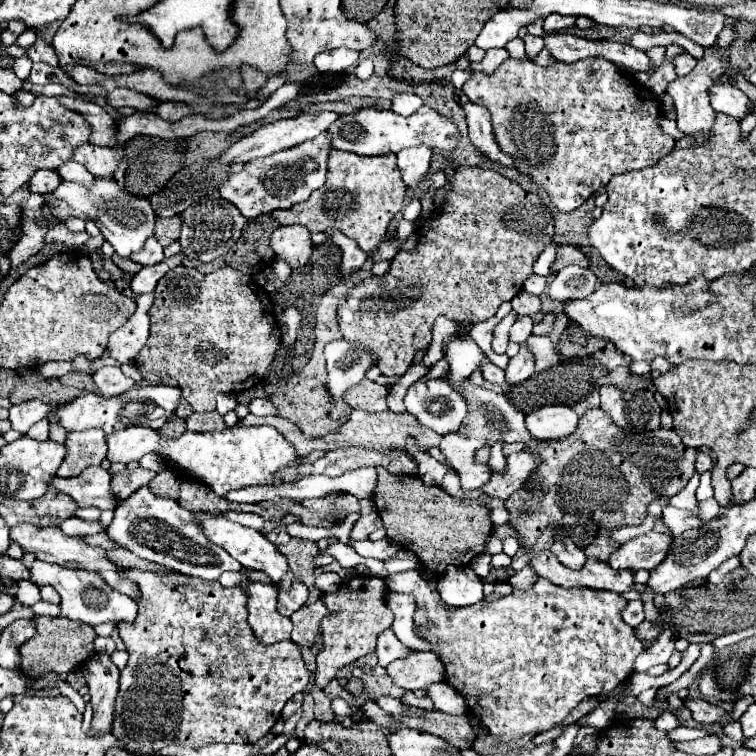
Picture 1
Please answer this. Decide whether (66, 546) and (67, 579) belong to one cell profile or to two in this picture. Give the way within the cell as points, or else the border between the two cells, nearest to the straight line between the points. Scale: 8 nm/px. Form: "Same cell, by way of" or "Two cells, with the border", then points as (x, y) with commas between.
Two cells, with the border (37, 560), (55, 563), (66, 569), (95, 573), (97, 576), (102, 577), (105, 584), (111, 585), (120, 593), (132, 597), (137, 602)

